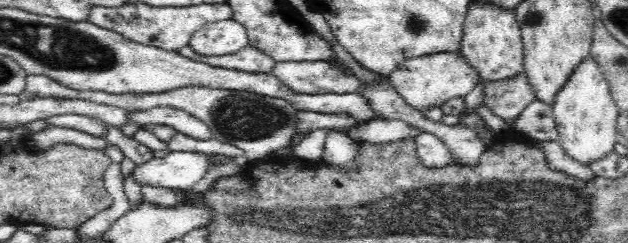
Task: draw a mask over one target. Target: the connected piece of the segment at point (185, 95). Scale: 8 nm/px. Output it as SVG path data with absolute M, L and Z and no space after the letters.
M29 74L26 78L25 90L18 98L22 101L37 100L38 98L86 100L120 107L128 113L138 113L156 107L170 106L184 110L192 117L198 118L210 128L212 139L238 146L251 162L260 161L265 157L270 157L273 152L280 150L280 148L289 147L290 142L297 134L299 120L299 111L286 100L270 98L252 92L210 89L209 87L200 86L186 86L159 94L109 94L92 90L78 91L64 86L44 74Z

